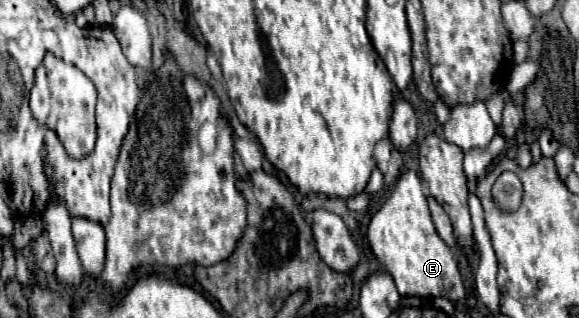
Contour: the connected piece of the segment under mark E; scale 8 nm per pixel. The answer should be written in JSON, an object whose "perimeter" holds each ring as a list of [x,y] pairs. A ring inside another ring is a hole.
{"perimeter":[[[408,170],[398,178],[392,196],[370,220],[368,240],[372,252],[386,266],[402,296],[444,296],[452,302],[460,302],[466,298],[458,262],[454,258],[454,252],[446,246],[446,242],[442,242],[432,224],[428,202],[422,192],[422,182],[416,172]]]}

